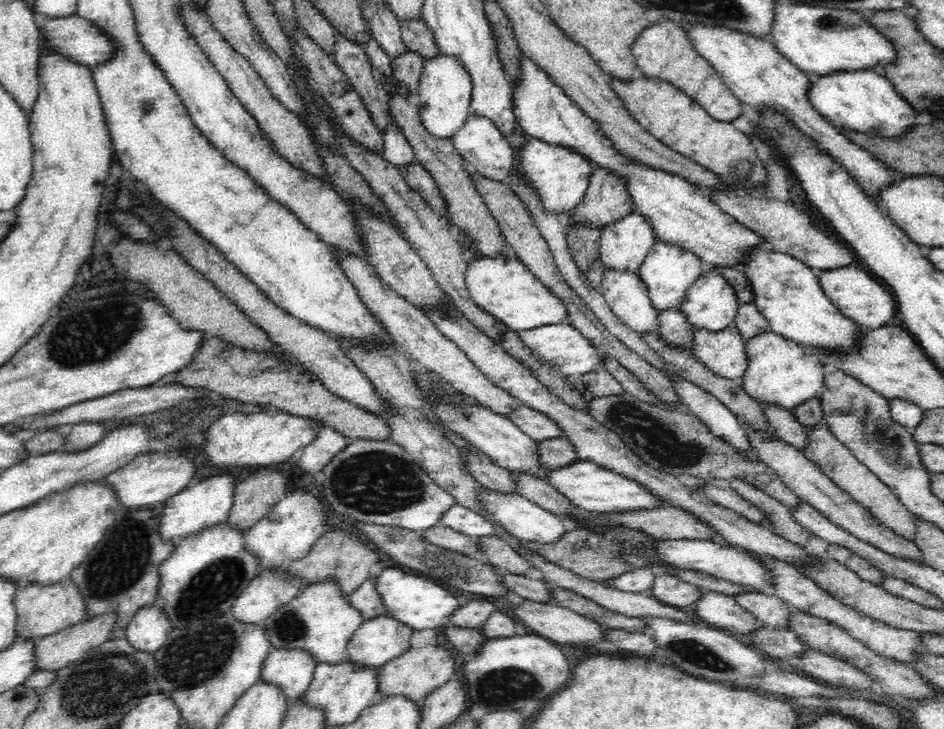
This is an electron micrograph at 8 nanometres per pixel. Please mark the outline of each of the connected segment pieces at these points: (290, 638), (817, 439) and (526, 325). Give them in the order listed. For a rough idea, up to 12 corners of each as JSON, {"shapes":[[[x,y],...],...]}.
{"shapes":[[[336,577],[264,621],[273,648],[338,663],[362,624]],[[824,425],[801,450],[832,483],[898,536],[916,521]],[[469,260],[472,300],[512,331],[568,307],[522,261]]]}

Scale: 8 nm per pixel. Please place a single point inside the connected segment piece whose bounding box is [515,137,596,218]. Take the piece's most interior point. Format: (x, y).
(561, 173)

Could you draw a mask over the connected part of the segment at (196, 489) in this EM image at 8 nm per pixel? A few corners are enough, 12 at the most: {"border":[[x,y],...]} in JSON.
{"border":[[210,476],[165,502],[160,533],[174,542],[226,522],[235,478]]}

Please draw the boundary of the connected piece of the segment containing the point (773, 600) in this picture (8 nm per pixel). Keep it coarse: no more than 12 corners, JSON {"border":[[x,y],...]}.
{"border":[[744,592],[736,604],[764,626],[785,627],[794,610],[770,592]]}

